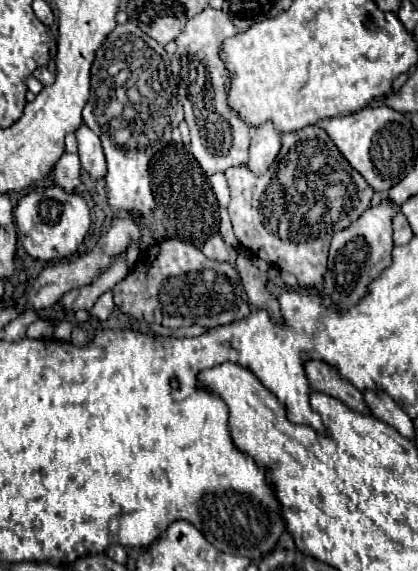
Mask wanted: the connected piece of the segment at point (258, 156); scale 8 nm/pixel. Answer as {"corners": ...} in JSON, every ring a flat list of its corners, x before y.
{"corners":[[268,121,252,131,248,169,254,175,264,175,268,171,268,167,274,163,278,151,280,151,280,135]]}

